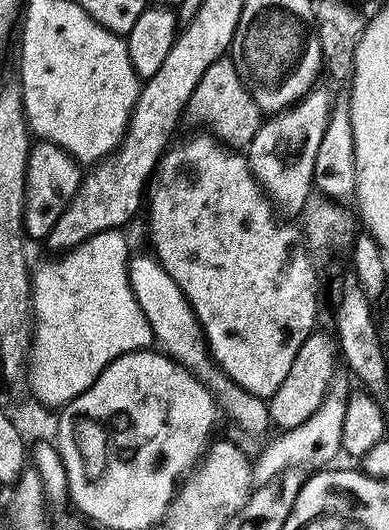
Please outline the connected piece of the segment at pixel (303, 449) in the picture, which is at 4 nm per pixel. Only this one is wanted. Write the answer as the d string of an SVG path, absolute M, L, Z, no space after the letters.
M342 375L335 376L330 382L330 390L326 392L324 403L305 423L300 427L292 427L281 434L279 441L270 442L264 451L253 460L250 470L254 476L255 488L262 487L273 482L278 476L286 472L291 463L302 463L298 461L311 461L314 467L326 467L331 464L334 456L343 452L342 436L344 435L344 415L346 402L352 393L352 388Z

